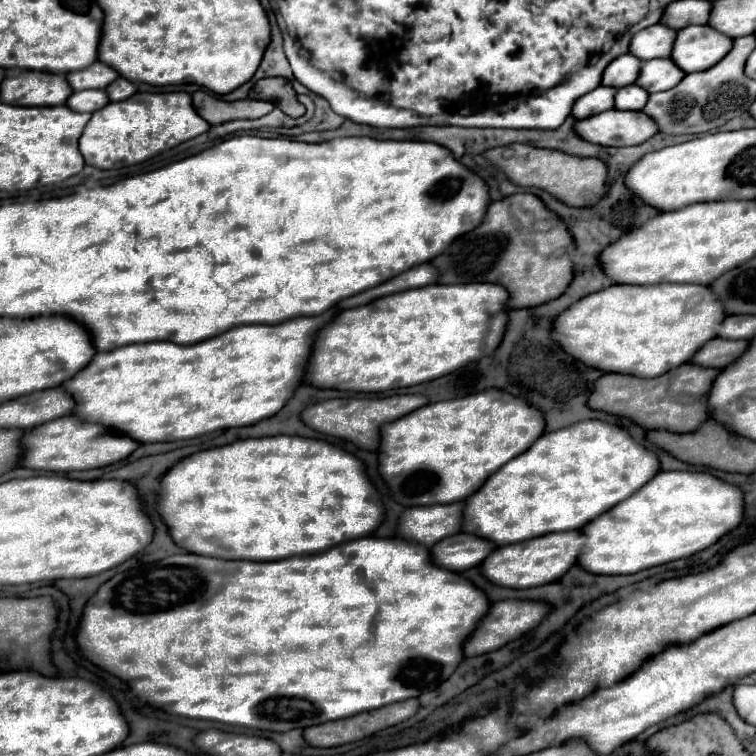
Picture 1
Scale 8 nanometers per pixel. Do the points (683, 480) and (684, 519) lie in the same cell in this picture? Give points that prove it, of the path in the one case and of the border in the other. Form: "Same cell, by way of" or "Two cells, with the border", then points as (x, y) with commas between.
Same cell, by way of (684, 499)

